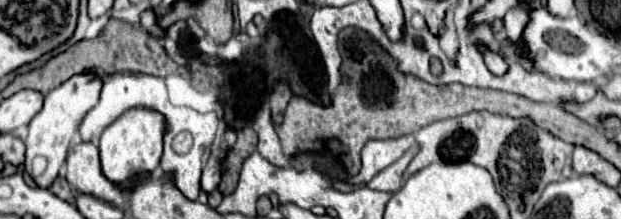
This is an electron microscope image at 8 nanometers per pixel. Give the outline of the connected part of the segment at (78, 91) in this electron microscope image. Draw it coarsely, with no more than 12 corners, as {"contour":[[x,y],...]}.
{"contour":[[76,74],[50,94],[32,118],[26,172],[36,156],[50,188],[74,132],[98,102],[102,82]]}

